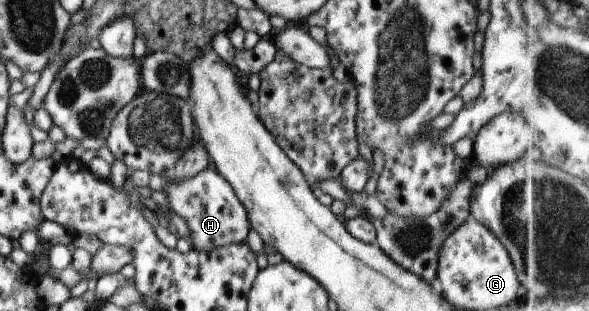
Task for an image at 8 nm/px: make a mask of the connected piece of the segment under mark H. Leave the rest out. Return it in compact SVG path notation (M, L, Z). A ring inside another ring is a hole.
M212 166L206 167L181 183L174 183L171 178L172 170L170 169L149 175L147 186L150 190L161 191L165 196L168 196L172 210L186 223L192 249L209 251L221 246L245 243L250 230L246 211L230 185ZM163 177L167 179L166 185L162 183Z

